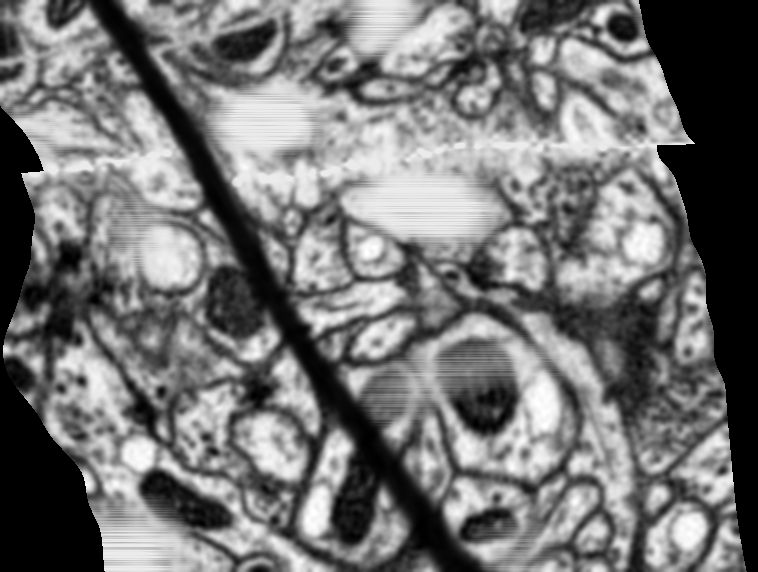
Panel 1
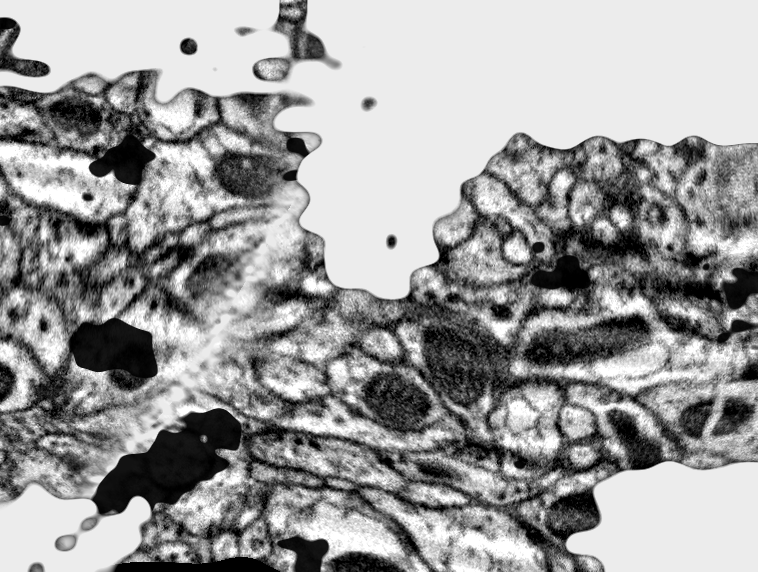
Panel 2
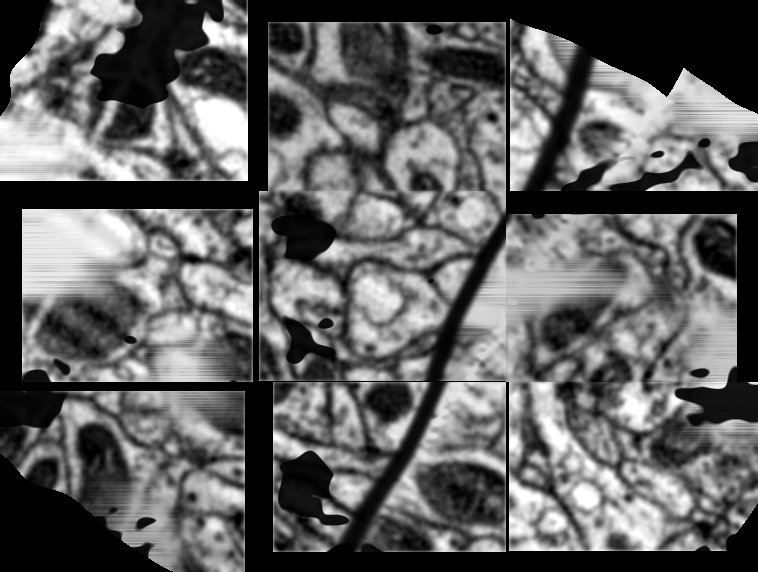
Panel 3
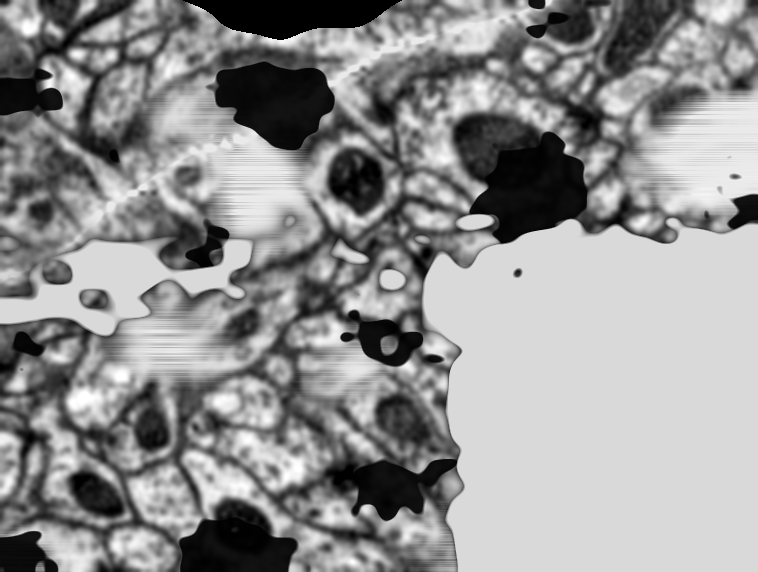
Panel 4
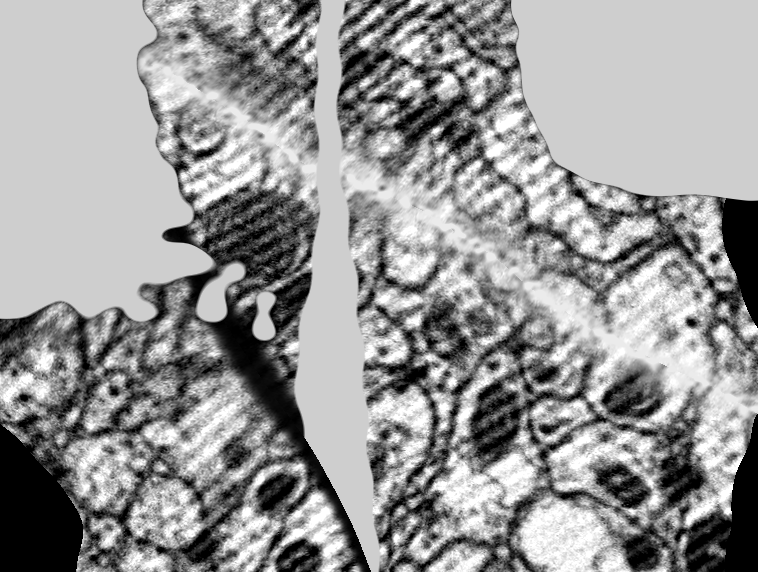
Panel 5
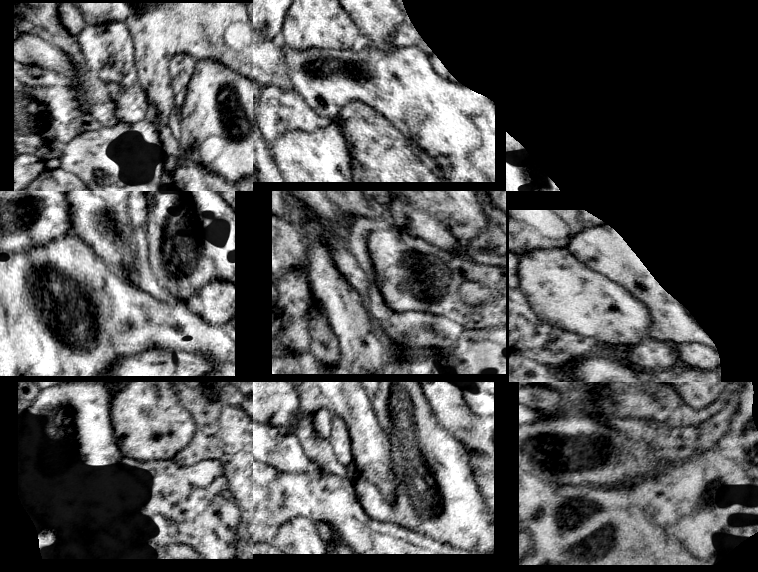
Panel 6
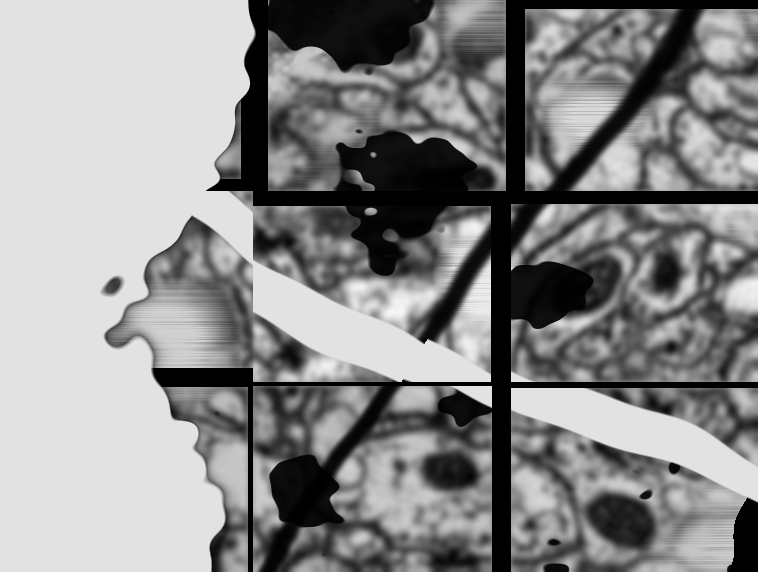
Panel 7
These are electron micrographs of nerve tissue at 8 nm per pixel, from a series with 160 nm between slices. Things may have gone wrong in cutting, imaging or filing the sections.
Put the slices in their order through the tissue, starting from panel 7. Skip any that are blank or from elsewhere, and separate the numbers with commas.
7, 3, 4, 1, 6, 2, 5

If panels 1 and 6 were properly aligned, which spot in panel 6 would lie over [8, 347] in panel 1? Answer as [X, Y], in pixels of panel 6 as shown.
[594, 231]

